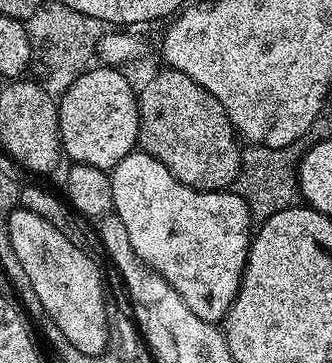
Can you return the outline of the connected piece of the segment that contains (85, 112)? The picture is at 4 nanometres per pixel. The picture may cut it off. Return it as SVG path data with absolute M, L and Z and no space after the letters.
M97 65L95 68L89 68L70 84L70 88L65 94L59 95L58 105L60 108L60 145L63 153L72 157L73 163L81 162L90 164L99 170L111 171L112 167L117 166L120 161L137 149L138 139L140 137L140 117L136 100L138 94L128 83L128 78L119 69Z

